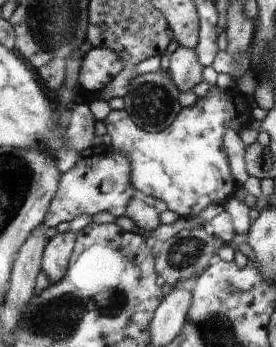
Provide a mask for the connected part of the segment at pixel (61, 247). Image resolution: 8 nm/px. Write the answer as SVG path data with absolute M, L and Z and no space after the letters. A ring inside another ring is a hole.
M69 229L49 238L42 256L42 271L50 282L60 281L67 272L68 262L74 249L76 234Z

